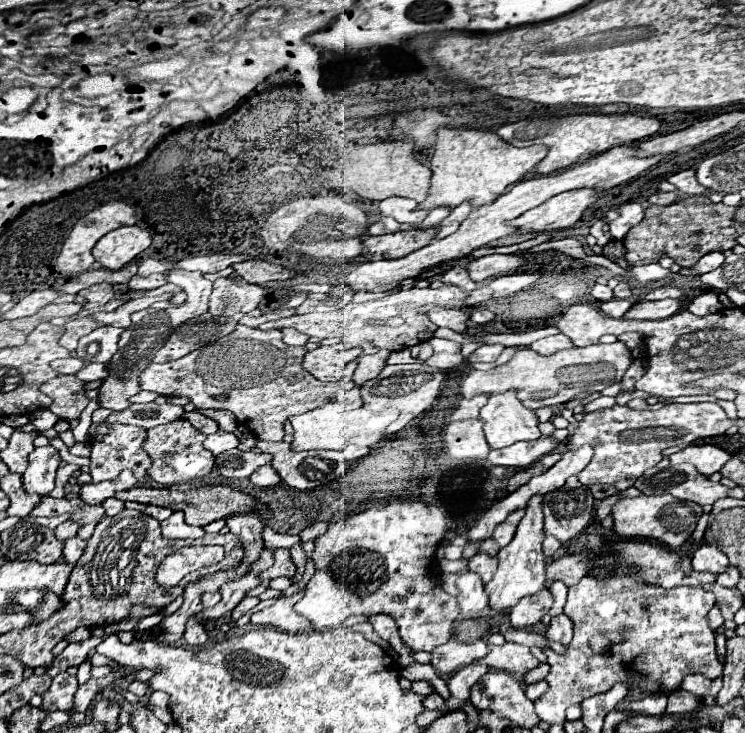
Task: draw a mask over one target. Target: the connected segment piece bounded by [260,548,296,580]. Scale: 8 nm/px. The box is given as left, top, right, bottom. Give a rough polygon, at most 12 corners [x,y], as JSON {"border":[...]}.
{"border":[[276,548],[274,566],[260,574],[262,580],[276,576],[292,578],[296,564],[288,548]]}

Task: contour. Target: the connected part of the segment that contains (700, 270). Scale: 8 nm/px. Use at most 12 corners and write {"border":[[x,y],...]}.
{"border":[[710,252],[698,266],[682,268],[684,276],[700,276],[724,262],[722,252]]}

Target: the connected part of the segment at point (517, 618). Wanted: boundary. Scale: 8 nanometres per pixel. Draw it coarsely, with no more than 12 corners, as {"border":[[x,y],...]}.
{"border":[[540,590],[510,610],[514,628],[528,628],[552,608],[552,594]]}

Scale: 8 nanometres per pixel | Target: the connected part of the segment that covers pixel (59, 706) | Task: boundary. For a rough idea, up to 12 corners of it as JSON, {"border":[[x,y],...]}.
{"border":[[62,672],[42,694],[42,710],[74,710],[76,676]]}

